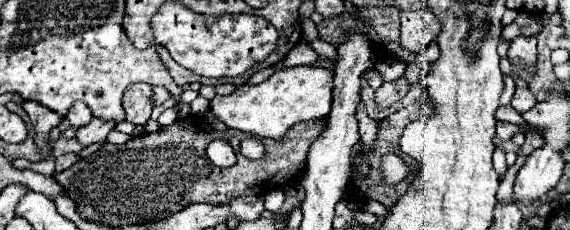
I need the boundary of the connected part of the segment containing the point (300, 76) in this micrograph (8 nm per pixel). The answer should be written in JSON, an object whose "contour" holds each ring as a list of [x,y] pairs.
{"contour":[[[311,65],[279,69],[259,85],[241,85],[233,95],[227,97],[217,95],[211,101],[211,111],[231,129],[239,129],[261,139],[279,139],[295,123],[319,121],[329,115],[333,97],[333,75],[333,69]]]}

